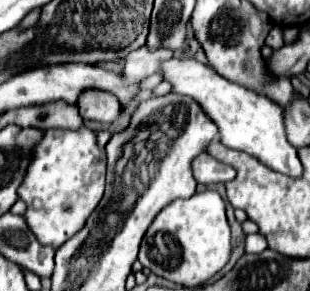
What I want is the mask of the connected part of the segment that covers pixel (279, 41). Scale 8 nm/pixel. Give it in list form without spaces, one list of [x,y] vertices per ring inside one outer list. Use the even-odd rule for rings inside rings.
[[[273,26],[271,32],[267,34],[265,44],[269,44],[273,50],[279,50],[279,48],[285,44],[285,40],[283,40],[283,30],[281,30],[279,26]]]

